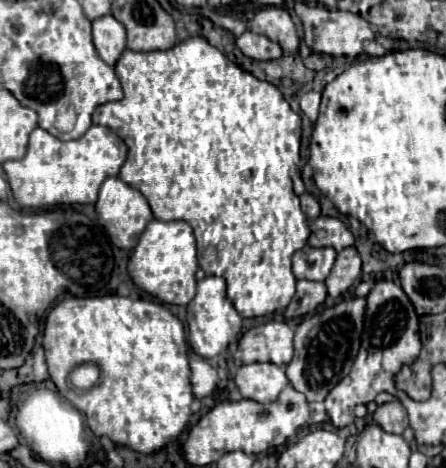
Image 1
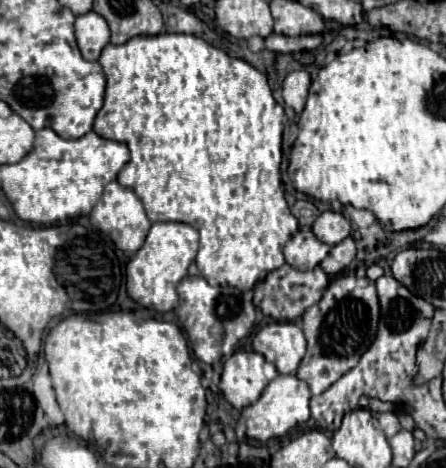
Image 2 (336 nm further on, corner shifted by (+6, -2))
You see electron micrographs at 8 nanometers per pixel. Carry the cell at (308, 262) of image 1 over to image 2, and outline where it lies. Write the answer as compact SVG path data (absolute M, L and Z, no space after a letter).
M300 228L284 246L284 258L296 270L312 270L326 258L328 252L330 246L318 242L310 228Z

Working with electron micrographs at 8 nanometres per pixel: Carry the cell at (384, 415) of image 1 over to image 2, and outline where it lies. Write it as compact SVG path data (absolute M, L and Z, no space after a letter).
M382 412L382 414L378 414L378 420L380 420L380 426L388 438L392 438L400 430L400 422L394 412Z

